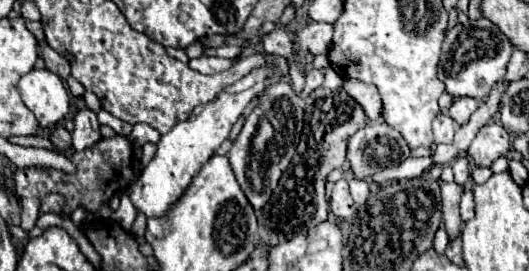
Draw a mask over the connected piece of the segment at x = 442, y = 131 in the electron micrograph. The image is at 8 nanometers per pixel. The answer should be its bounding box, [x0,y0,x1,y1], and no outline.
[433,114,459,144]

